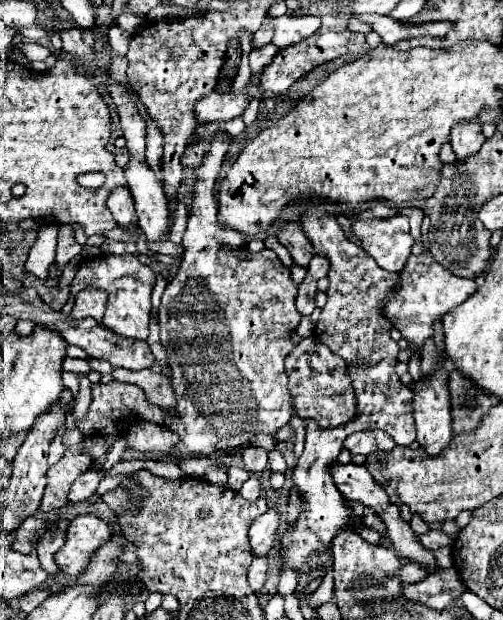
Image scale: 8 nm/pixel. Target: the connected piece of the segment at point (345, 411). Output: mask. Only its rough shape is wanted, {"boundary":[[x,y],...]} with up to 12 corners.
{"boundary":[[317,337],[285,359],[291,405],[321,429],[357,415],[347,363]]}

